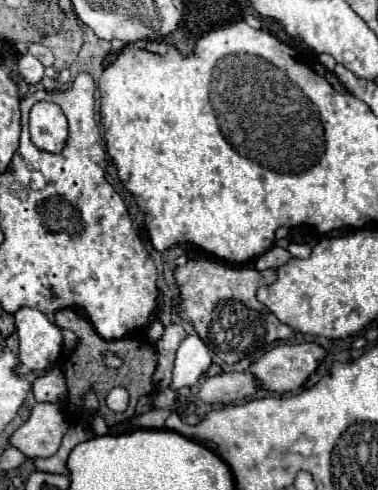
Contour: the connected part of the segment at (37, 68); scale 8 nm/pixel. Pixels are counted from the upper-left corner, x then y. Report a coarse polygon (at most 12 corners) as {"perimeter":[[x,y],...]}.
{"perimeter":[[21,55],[17,73],[27,85],[37,85],[45,67],[33,55]]}

